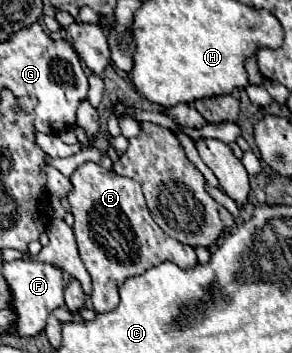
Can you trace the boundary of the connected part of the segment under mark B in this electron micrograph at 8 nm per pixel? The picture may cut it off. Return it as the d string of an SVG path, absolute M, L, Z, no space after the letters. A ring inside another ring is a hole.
M83 163L71 175L71 213L75 217L73 231L89 233L89 275L93 281L93 307L97 313L113 311L117 303L119 287L129 279L143 275L147 269L171 261L193 269L197 255L191 247L175 241L153 221L141 193L141 185L129 177L121 177L115 171L107 171L97 163Z

